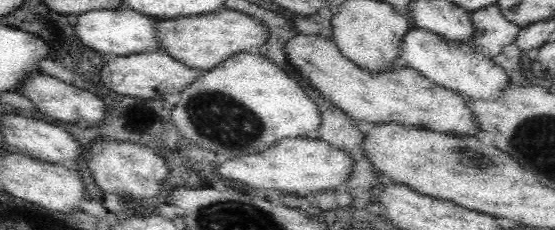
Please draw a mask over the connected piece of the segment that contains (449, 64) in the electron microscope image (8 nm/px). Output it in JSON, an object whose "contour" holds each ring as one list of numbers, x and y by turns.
{"contour":[[416,26,411,27,404,36,399,57,407,67,415,69,439,86,457,91,464,98,496,99,501,90,513,86,503,68,470,44,441,39,435,32]]}

